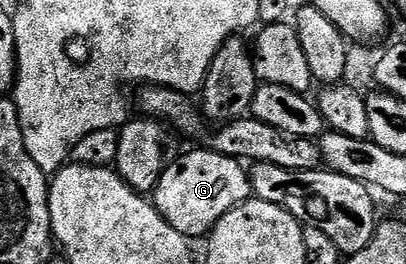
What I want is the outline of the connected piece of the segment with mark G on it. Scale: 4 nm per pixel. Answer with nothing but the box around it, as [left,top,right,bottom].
[152,150,251,238]

